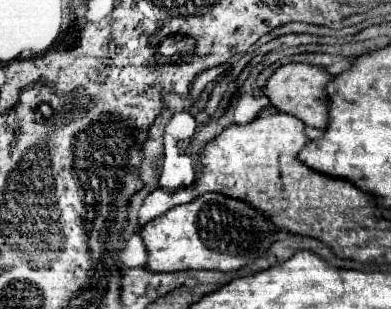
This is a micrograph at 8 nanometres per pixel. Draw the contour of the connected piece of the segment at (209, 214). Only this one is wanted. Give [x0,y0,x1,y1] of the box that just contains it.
[140,194,276,272]

